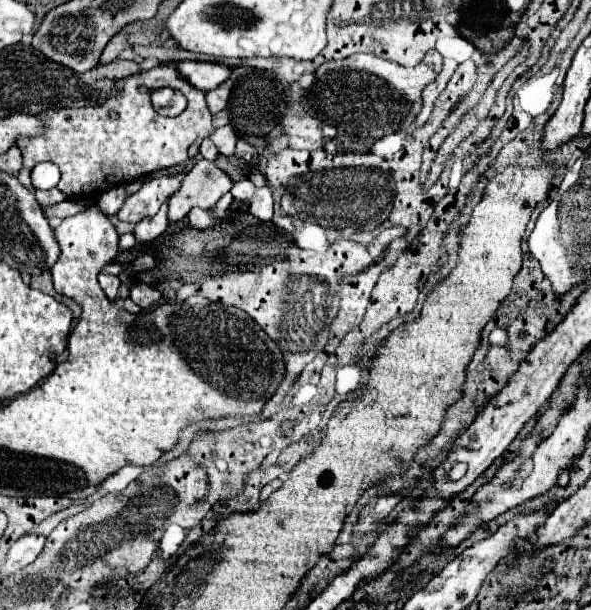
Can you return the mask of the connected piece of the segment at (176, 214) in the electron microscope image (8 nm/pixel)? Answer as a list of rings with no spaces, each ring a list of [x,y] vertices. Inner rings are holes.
[[[201,160],[185,174],[183,186],[169,198],[169,222],[179,222],[191,208],[213,208],[215,202],[231,190],[231,178],[215,166],[215,162]]]

